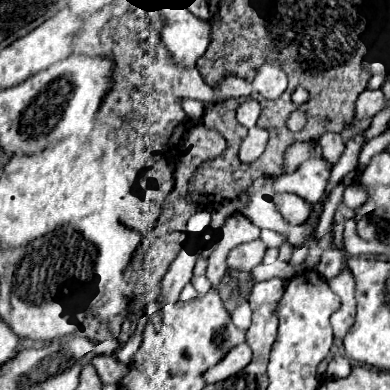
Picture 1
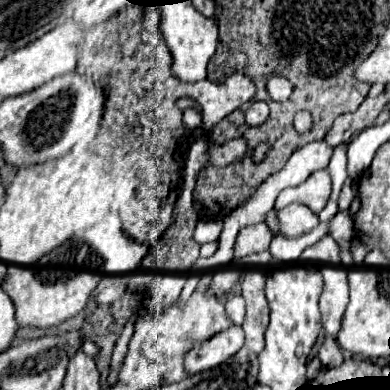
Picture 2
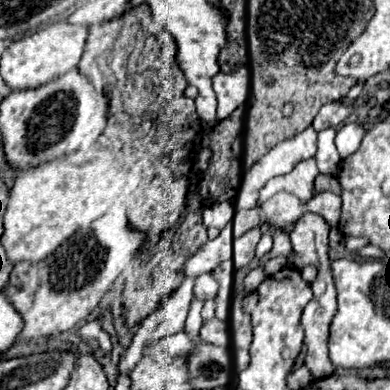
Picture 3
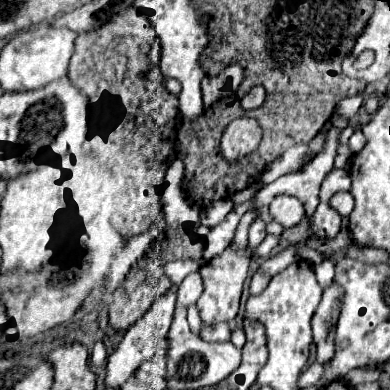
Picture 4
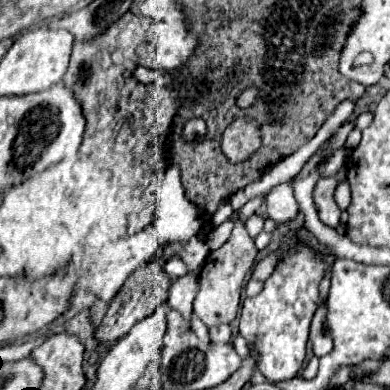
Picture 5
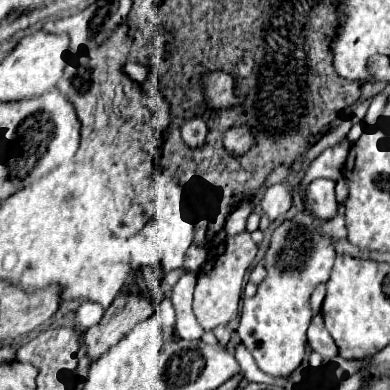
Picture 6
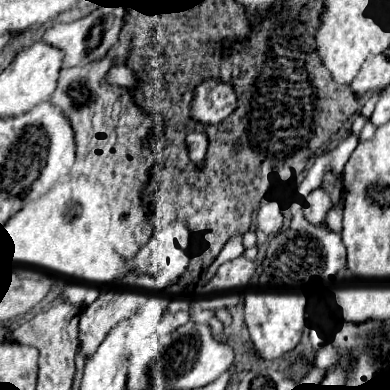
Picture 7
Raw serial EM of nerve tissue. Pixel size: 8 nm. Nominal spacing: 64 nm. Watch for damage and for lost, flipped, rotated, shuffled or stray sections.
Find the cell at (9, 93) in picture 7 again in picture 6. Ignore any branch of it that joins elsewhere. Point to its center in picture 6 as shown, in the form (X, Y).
(32, 70)

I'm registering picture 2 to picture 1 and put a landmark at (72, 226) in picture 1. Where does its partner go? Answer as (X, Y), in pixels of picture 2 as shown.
(80, 235)

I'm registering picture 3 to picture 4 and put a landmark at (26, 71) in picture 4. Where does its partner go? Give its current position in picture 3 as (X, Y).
(33, 71)

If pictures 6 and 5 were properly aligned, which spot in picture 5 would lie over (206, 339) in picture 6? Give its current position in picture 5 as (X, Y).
(206, 339)

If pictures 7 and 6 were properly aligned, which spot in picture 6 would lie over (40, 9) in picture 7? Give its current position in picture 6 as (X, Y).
(40, 3)

